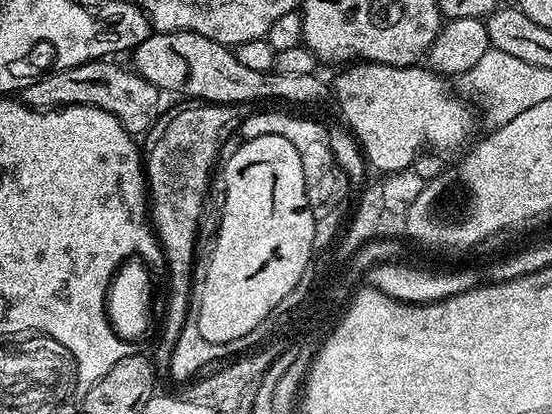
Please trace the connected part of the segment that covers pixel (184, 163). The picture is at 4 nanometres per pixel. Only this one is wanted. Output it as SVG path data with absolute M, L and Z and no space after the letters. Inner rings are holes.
M189 104L186 110L171 115L161 131L156 131L157 139L143 162L147 213L164 265L169 265L169 307L163 310L161 334L151 351L153 368L161 376L168 375L171 354L183 332L185 317L191 312L189 285L193 282L197 229L201 226L201 205L209 190L209 173L216 162L218 165L223 140L237 131L242 117L242 107L237 104Z

